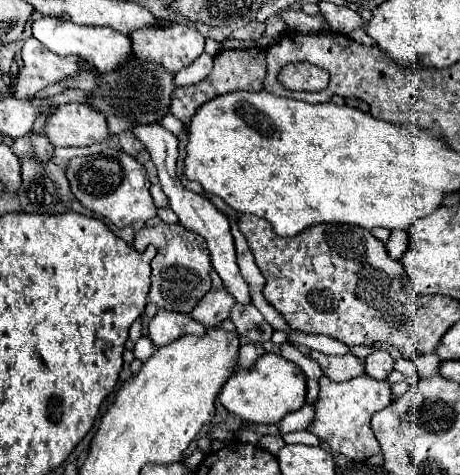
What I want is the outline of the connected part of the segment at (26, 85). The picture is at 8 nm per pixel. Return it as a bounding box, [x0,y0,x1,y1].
[18,37,82,97]

